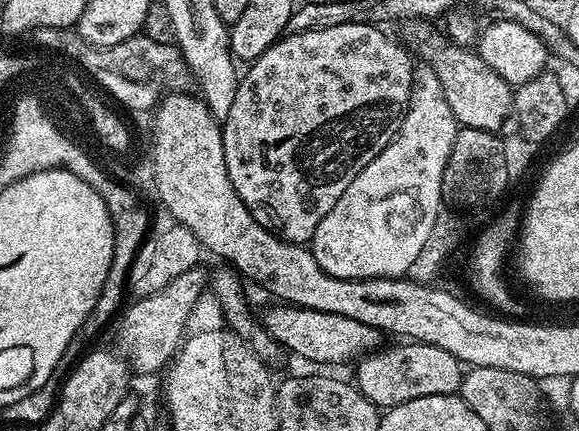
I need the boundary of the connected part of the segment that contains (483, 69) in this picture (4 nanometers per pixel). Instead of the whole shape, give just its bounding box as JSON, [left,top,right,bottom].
[403,18,514,133]

